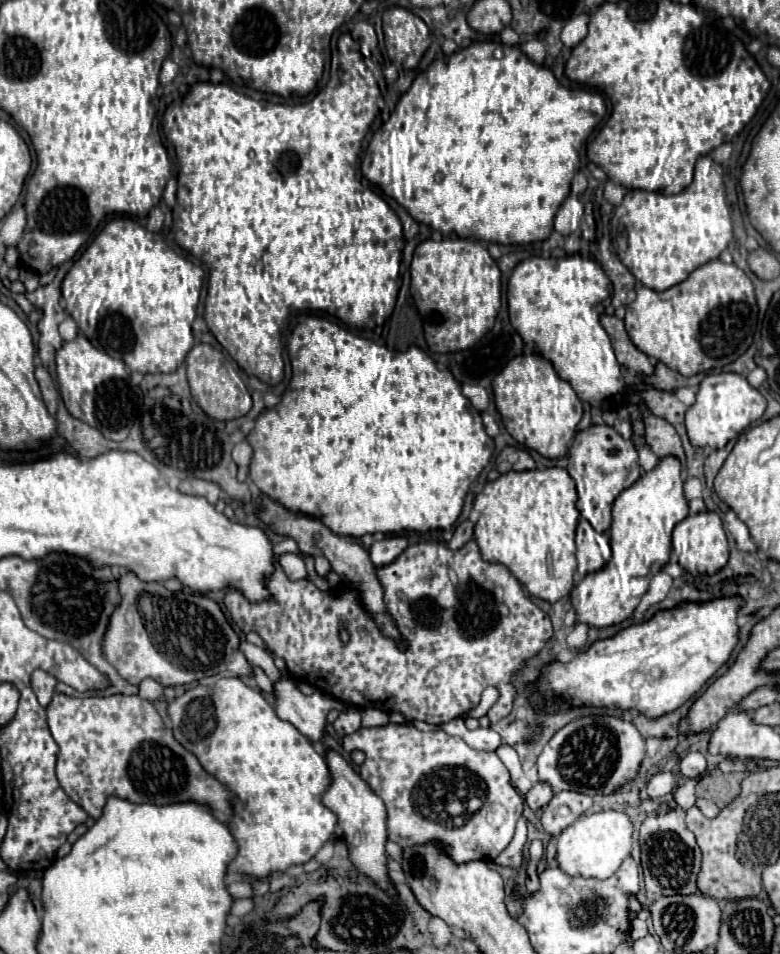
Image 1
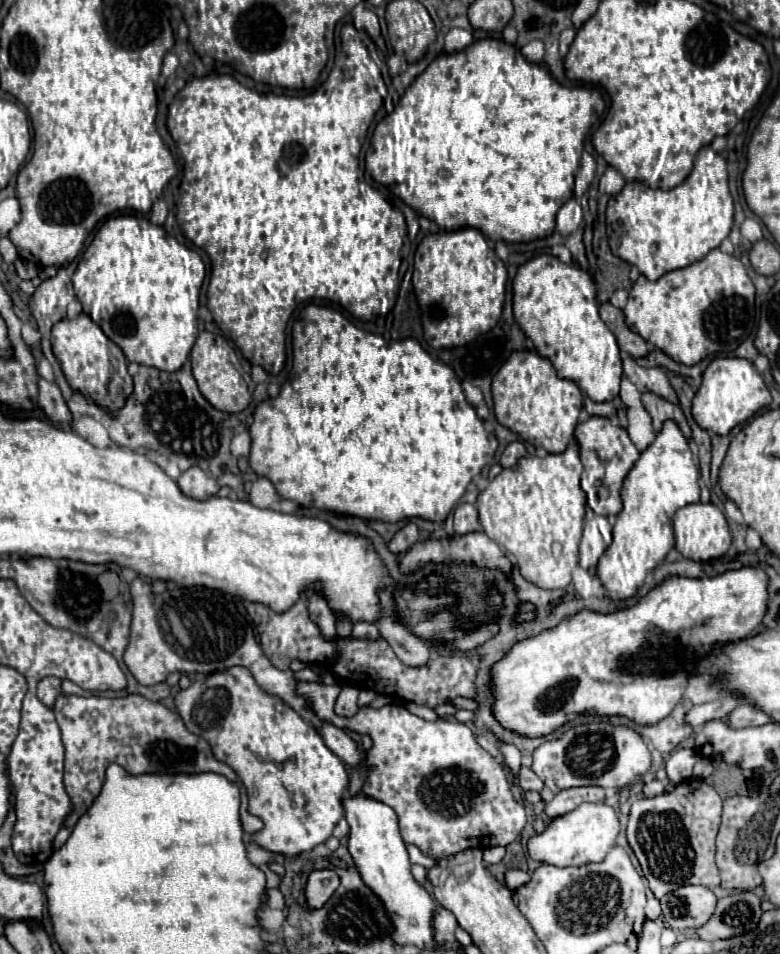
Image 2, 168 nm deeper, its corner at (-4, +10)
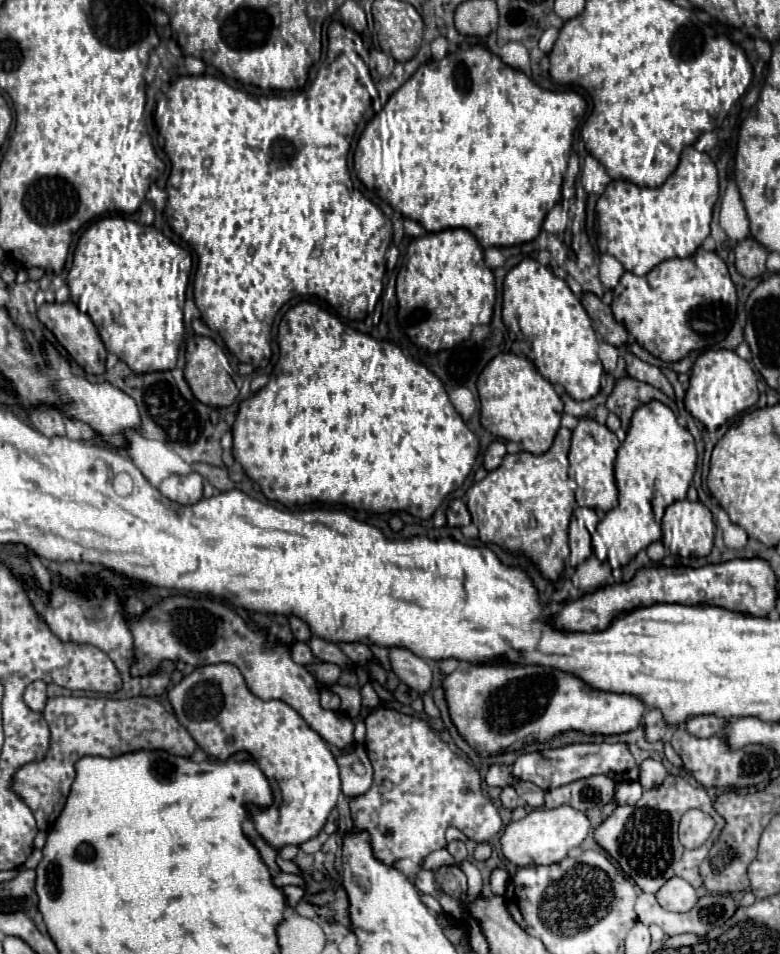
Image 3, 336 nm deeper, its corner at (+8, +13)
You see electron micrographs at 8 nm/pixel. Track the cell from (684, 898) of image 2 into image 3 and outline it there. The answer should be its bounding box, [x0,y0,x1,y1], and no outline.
[657,877,699,911]

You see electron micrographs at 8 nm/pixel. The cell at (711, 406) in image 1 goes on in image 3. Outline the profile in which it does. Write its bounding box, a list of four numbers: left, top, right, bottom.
[685,349,759,431]

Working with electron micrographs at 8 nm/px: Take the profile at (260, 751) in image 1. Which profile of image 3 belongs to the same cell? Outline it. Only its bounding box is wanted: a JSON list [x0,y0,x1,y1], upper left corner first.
[169,663,341,849]

